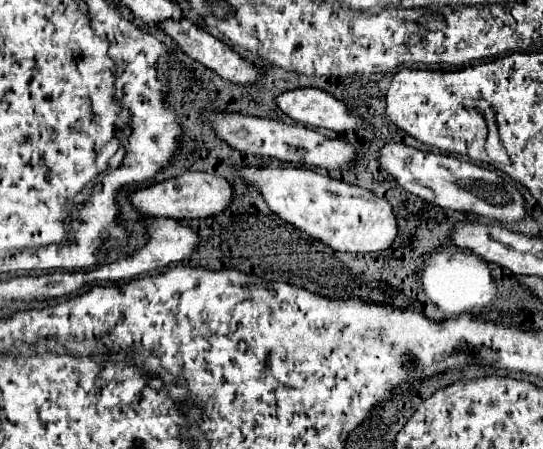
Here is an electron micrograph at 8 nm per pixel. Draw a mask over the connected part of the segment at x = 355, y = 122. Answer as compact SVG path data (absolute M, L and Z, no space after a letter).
M293 89L281 93L275 99L275 105L285 115L293 117L297 123L303 123L307 127L323 127L335 133L345 133L363 125L359 117L349 115L345 105L323 89Z

